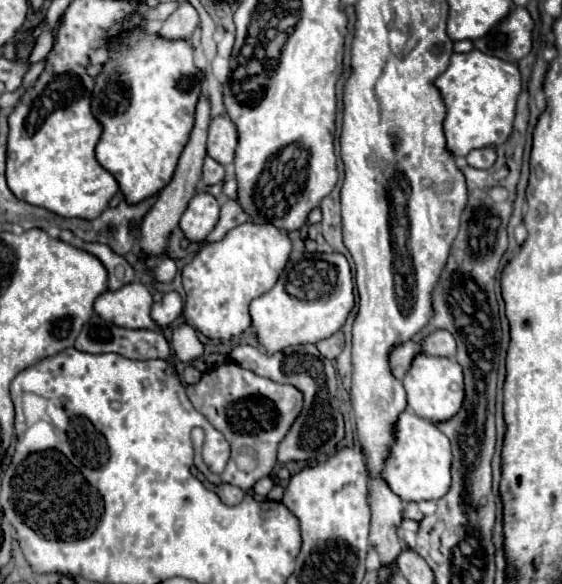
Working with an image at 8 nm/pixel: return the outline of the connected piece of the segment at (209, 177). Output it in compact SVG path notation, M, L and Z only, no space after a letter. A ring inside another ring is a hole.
M205 157L205 165L203 165L203 183L205 185L217 185L221 183L225 177L225 169L221 163L217 163L211 157Z

